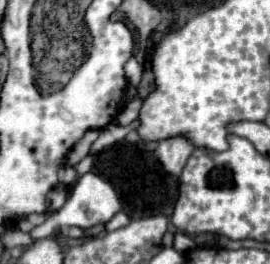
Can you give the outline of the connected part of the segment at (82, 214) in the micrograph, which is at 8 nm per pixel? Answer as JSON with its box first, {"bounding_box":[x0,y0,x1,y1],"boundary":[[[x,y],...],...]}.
{"bounding_box":[29,173,121,239],"boundary":[[[87,173],[79,179],[77,187],[73,189],[71,197],[67,199],[67,203],[55,211],[51,217],[47,217],[47,221],[35,229],[29,231],[29,235],[33,239],[43,239],[43,237],[49,237],[55,229],[61,229],[61,227],[81,227],[81,229],[89,229],[89,227],[95,227],[97,223],[107,223],[115,213],[121,211],[121,201],[117,199],[117,193],[113,191],[113,187],[109,187],[109,181],[101,179],[99,175],[95,173]]]}

